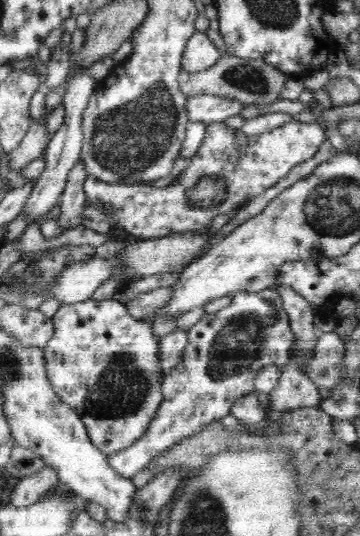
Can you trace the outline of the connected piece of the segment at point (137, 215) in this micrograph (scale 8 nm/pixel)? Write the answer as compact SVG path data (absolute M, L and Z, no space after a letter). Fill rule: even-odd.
M296 120L286 122L262 135L245 135L241 130L228 128L224 122L207 124L204 141L190 165L179 173L178 179L169 186L157 188L146 184L120 185L106 183L96 177L88 176L84 181L84 191L88 198L101 199L111 205L113 223L117 223L126 233L140 240L166 237L169 234L197 231L211 223L214 217L230 213L237 206L243 206L251 197L260 195L268 187L284 179L292 167L312 159L327 139L326 127L319 122L303 123Z

